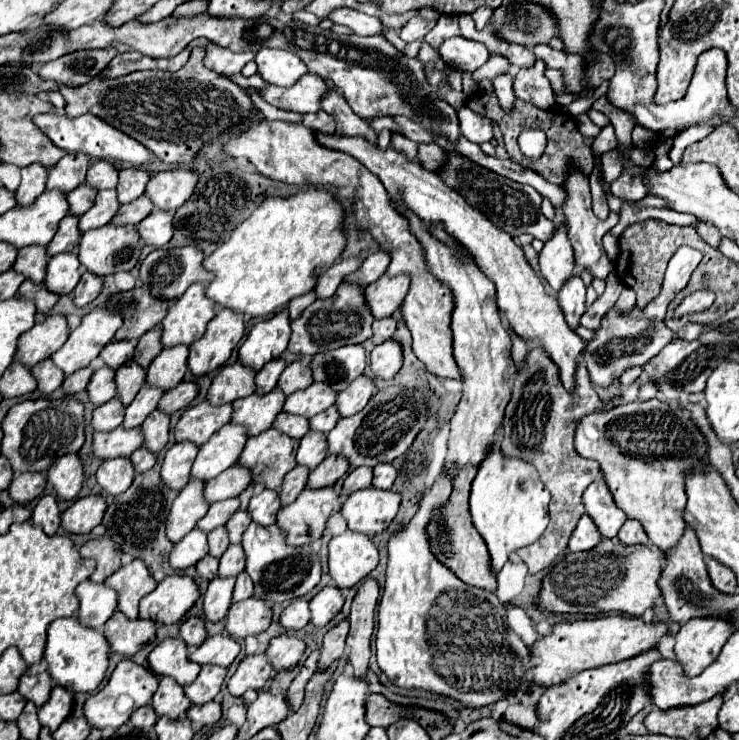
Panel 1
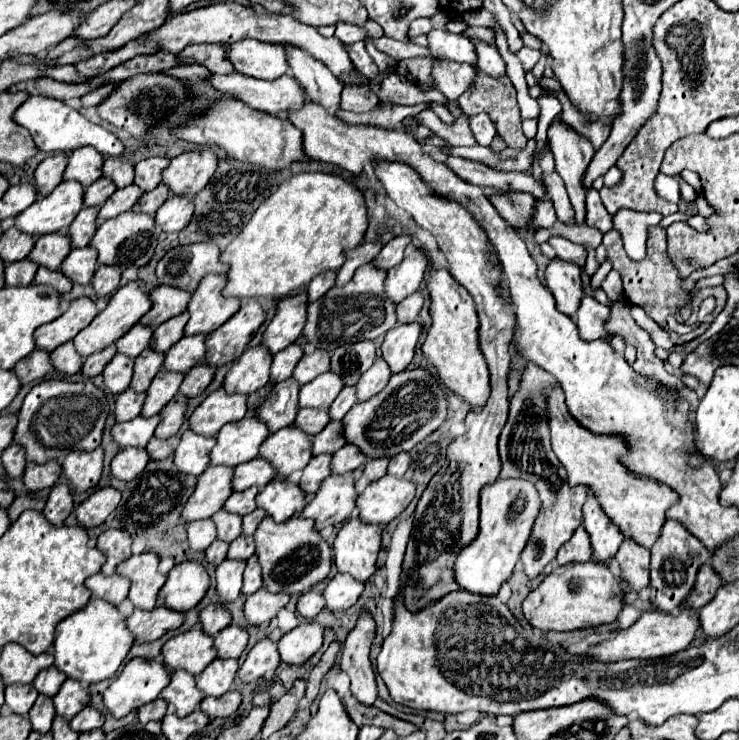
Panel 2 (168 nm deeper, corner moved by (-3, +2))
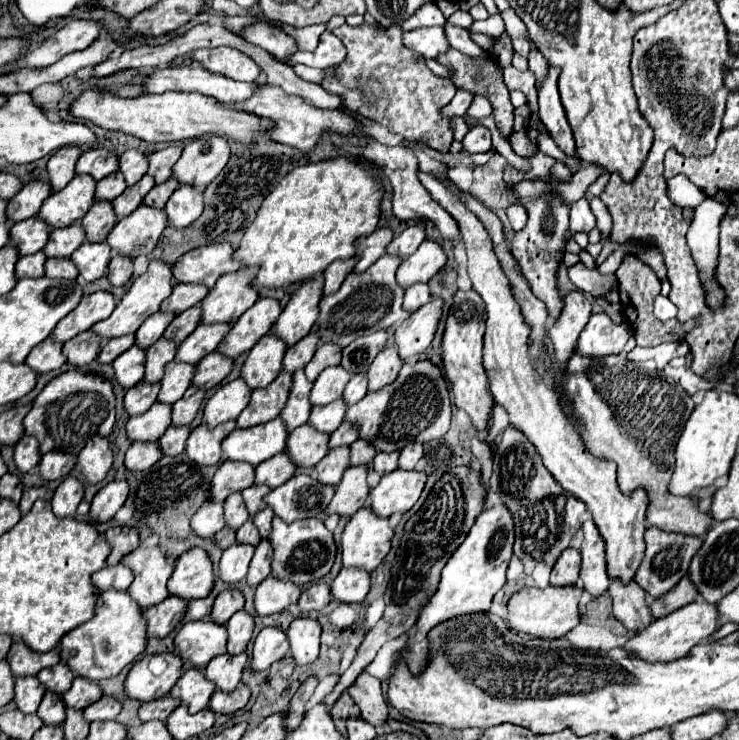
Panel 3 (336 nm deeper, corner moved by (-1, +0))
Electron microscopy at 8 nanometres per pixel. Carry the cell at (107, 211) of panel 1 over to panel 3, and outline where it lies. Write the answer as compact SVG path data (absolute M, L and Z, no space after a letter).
M145 174L135 186L129 186L125 188L123 194L119 194L111 204L113 204L113 210L115 210L115 216L121 220L123 216L129 216L141 202L143 202L143 196L153 188L153 178L149 174Z

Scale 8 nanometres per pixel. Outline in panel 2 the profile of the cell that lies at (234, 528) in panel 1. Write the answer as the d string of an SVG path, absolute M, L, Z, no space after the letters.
M257 508L255 512L243 516L243 534L253 534L255 528L259 526L259 522L267 516L267 512L263 508Z

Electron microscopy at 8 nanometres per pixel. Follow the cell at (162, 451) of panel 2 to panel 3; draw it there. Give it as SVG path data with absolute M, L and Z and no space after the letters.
M169 426L165 430L165 434L157 442L159 442L159 448L163 450L165 456L175 456L175 454L181 454L185 450L187 436L189 436L189 428L187 426L179 426L179 428Z

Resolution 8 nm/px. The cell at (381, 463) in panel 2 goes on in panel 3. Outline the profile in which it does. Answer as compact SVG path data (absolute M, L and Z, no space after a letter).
M379 452L375 456L375 460L373 460L373 470L377 474L385 476L385 474L389 474L389 472L393 472L397 468L397 458L399 458L399 452L391 452L391 454Z

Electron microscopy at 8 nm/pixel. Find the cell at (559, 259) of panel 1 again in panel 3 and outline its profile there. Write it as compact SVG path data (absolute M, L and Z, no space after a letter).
M573 290L563 296L563 310L547 330L551 344L555 348L555 360L559 362L559 366L565 366L571 352L575 350L577 338L583 326L587 324L589 316L591 316L591 302L583 292Z

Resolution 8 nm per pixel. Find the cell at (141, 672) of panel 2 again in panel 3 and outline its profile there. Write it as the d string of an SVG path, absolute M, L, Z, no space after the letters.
M173 652L141 658L133 664L123 682L125 696L135 698L139 702L149 702L167 696L181 676L181 666L181 658Z

